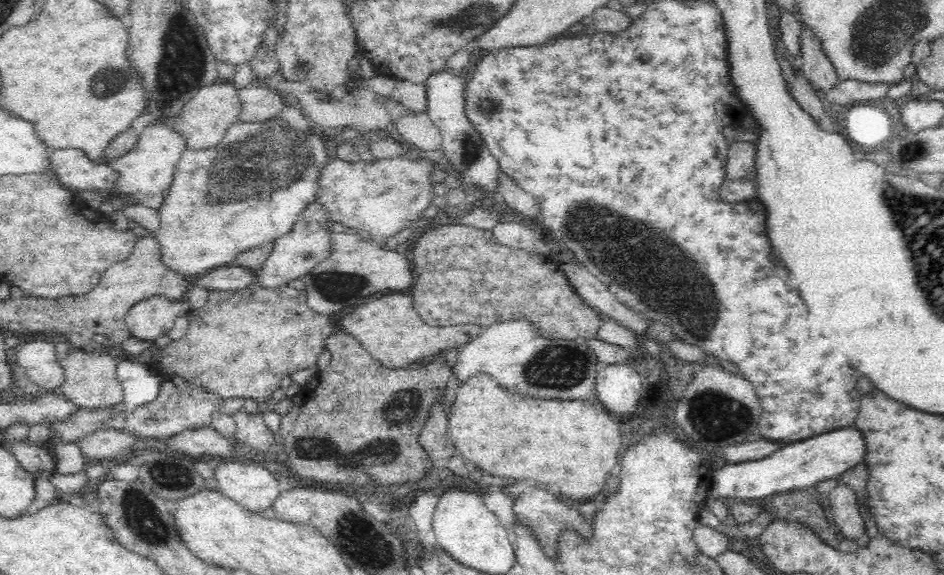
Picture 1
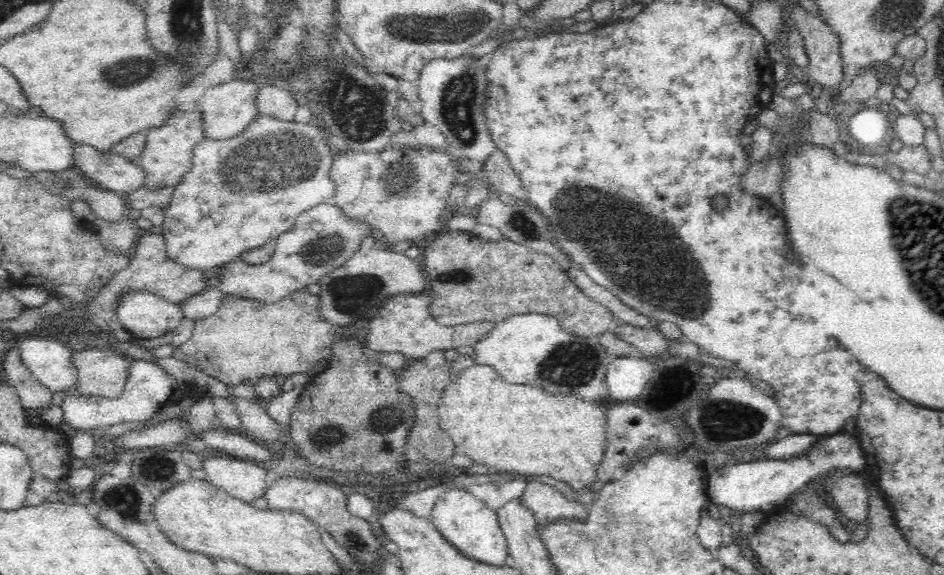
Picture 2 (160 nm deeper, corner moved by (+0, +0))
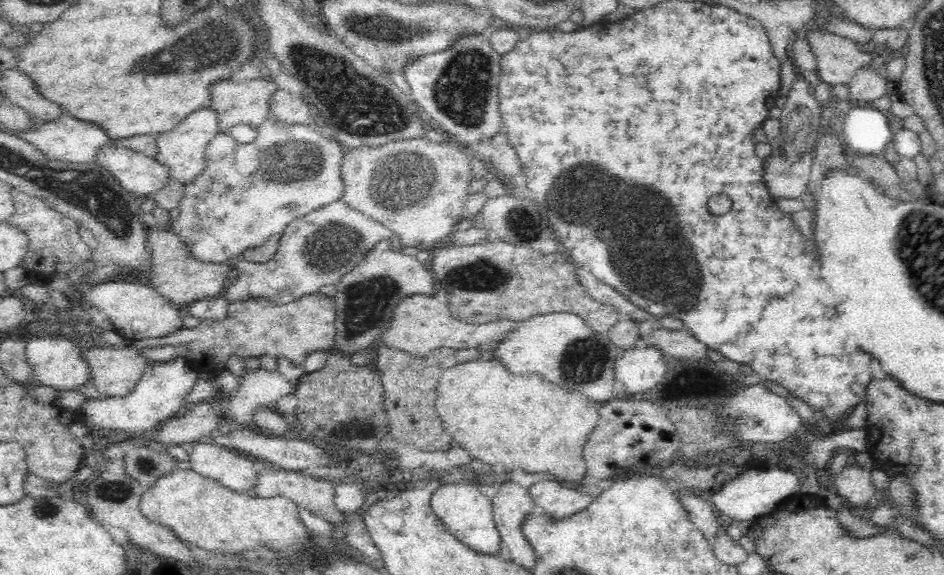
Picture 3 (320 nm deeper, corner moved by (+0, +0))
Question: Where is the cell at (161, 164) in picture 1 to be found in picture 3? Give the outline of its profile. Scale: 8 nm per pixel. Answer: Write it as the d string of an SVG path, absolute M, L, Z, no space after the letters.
M204 107L191 112L176 128L172 128L168 132L158 133L156 140L158 152L156 152L155 159L170 169L170 178L186 185L204 172L206 148L208 148L210 140L218 133L220 133L218 113L212 107Z

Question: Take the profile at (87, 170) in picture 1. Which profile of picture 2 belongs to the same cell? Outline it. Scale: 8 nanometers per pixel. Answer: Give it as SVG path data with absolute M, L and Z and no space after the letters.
M76 145L74 167L90 177L98 187L116 192L134 192L144 186L146 171L135 161L116 152L100 152L90 145Z

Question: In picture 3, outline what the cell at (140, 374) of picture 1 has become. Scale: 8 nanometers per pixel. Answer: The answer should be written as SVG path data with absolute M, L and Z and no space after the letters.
M176 357L167 363L152 363L138 380L136 388L121 398L89 399L82 408L79 416L84 423L103 432L106 428L124 430L125 432L143 432L150 430L159 423L183 413L186 396L194 388L198 380L199 370L194 369L188 358Z

